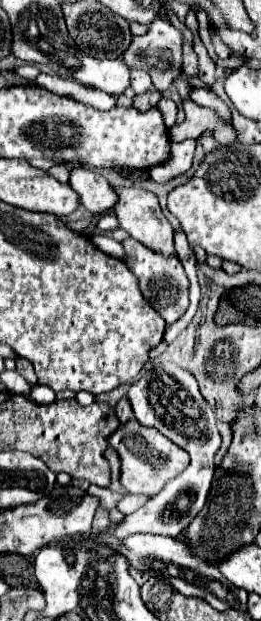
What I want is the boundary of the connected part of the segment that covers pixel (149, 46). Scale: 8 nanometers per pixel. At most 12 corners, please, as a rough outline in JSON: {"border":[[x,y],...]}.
{"border":[[156,19],[124,53],[166,91],[182,73],[182,33]]}

